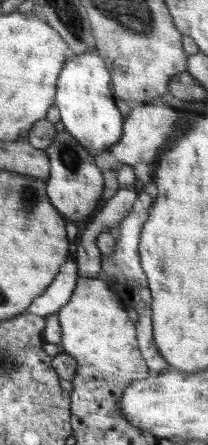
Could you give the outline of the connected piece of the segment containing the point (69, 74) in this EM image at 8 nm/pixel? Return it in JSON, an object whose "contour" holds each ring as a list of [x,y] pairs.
{"contour":[[[97,50],[70,57],[70,62],[62,68],[57,87],[55,104],[60,111],[65,130],[92,156],[110,150],[123,137],[123,123],[110,73],[104,66]]]}

